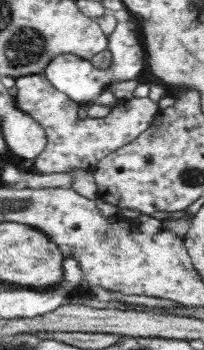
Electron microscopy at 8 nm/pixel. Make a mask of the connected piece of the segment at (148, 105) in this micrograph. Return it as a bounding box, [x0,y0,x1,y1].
[19,97,160,174]

